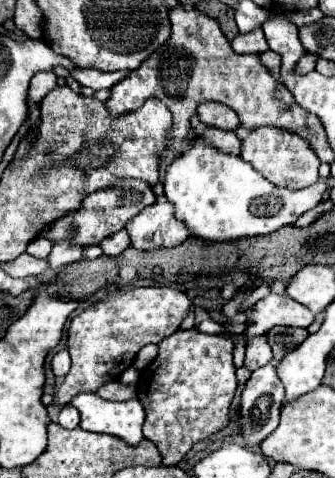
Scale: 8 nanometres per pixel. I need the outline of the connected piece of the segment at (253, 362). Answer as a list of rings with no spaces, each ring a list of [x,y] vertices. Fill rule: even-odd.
[[[259,336],[255,338],[249,346],[247,346],[247,352],[245,352],[245,368],[249,372],[257,370],[259,366],[265,366],[267,362],[271,362],[271,346],[267,344],[267,338],[265,336]]]

